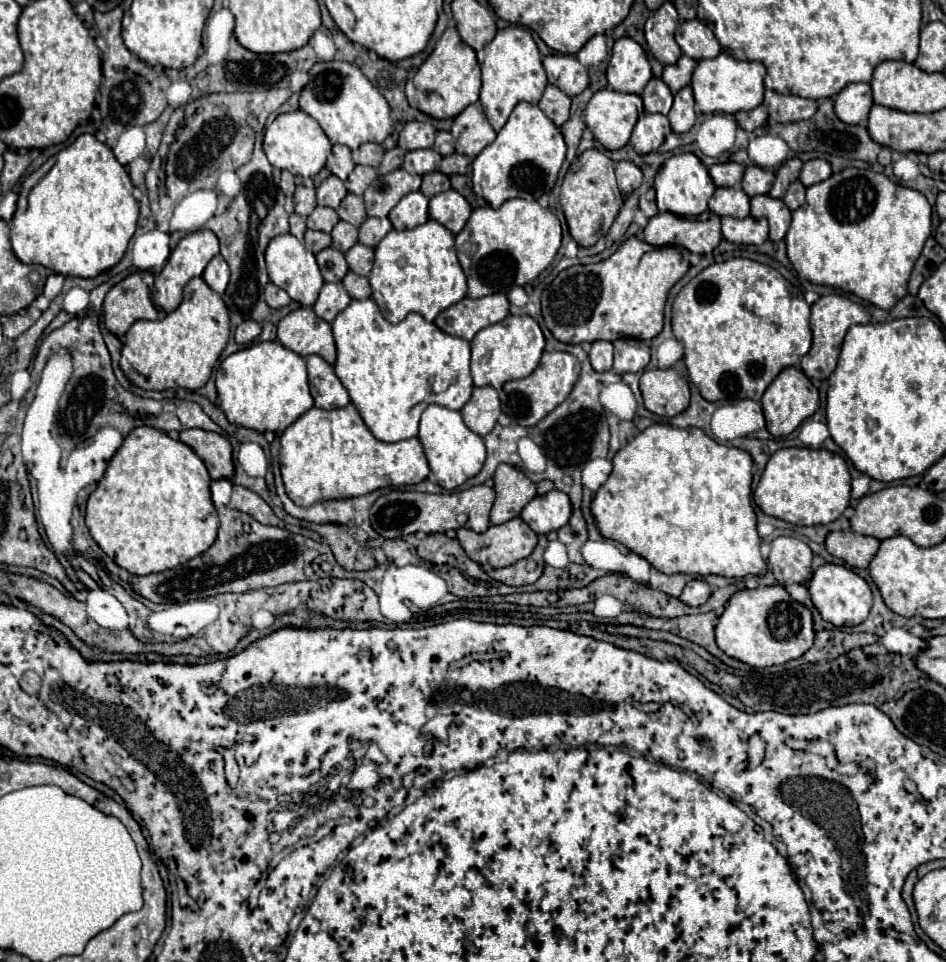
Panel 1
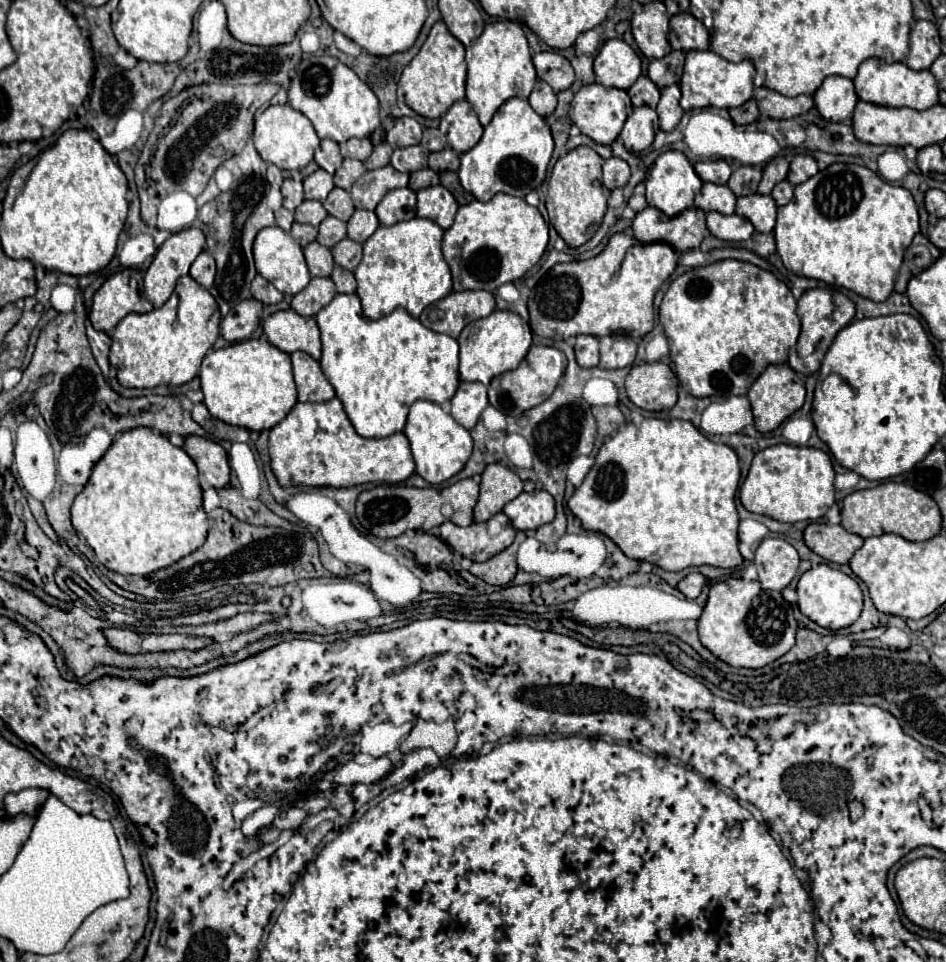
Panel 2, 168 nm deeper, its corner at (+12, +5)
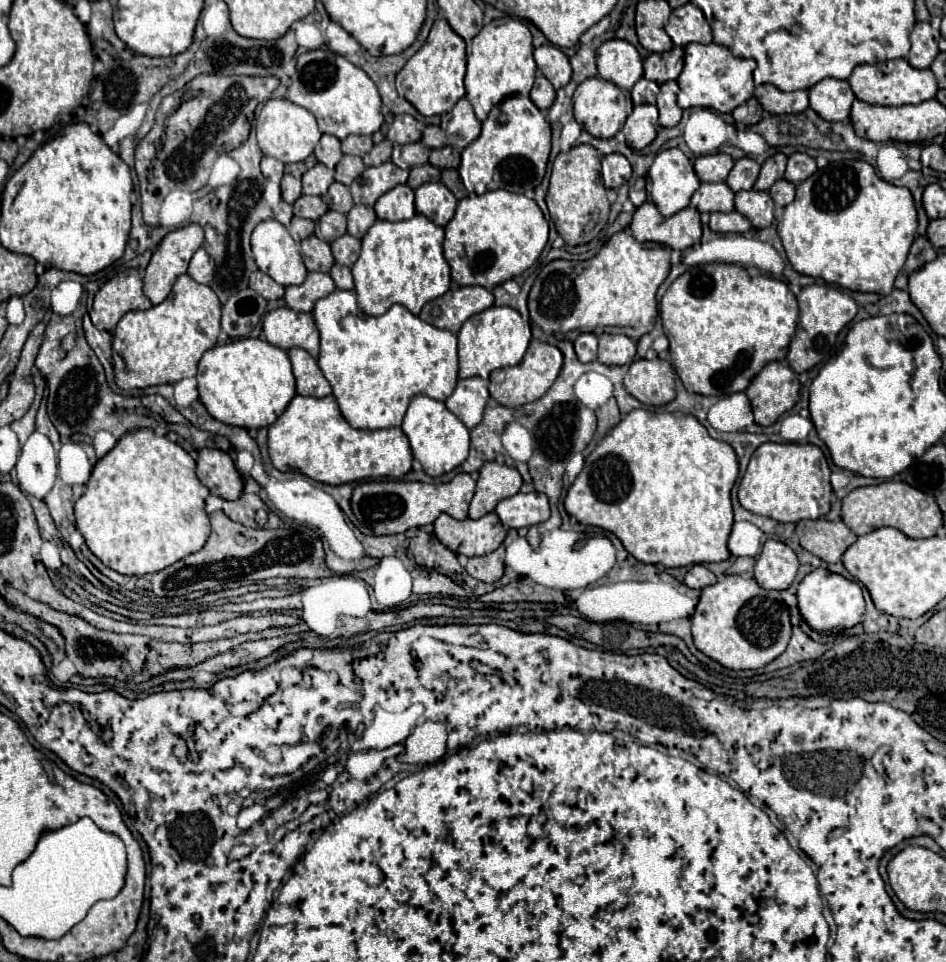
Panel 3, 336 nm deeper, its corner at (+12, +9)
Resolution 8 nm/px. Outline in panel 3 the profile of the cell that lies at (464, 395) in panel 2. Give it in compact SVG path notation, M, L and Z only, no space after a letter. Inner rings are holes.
M474 376L458 380L456 390L448 396L444 404L456 418L464 422L466 428L474 428L482 420L488 398L488 382Z

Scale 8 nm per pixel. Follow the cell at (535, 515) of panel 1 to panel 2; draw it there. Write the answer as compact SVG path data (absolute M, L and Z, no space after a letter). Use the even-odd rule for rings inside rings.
M536 490L532 494L522 492L508 502L502 512L510 518L516 530L536 530L554 520L554 498L550 498L546 490Z

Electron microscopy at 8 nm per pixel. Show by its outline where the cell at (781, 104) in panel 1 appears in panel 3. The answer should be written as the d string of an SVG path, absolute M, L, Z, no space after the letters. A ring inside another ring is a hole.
M762 84L756 88L754 96L770 114L798 114L808 108L808 90L782 92L772 84Z

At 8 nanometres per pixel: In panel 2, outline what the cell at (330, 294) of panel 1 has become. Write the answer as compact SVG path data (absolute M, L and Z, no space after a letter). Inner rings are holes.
M312 278L310 284L292 298L290 306L300 316L316 316L334 296L336 286L330 278Z

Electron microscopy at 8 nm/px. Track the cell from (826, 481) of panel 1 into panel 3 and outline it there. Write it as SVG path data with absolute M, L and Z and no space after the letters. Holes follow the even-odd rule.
M766 442L758 446L738 486L738 502L746 510L774 518L778 522L796 524L804 518L822 518L830 510L830 498L830 468L824 452L814 444Z

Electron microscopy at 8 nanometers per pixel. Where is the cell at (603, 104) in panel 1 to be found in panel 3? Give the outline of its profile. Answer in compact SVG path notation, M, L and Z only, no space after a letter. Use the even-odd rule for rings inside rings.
M594 76L574 92L574 118L594 138L612 138L632 110L626 101L618 86Z

